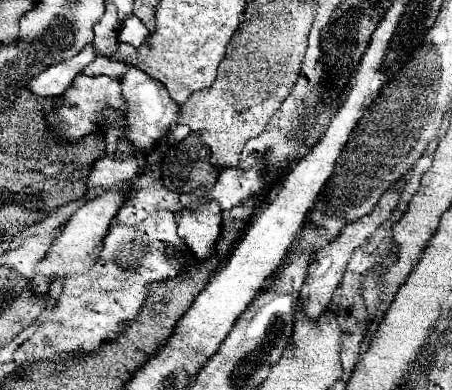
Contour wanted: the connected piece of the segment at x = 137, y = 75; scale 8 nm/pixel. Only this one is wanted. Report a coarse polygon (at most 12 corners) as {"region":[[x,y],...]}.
{"region":[[138,71],[120,79],[126,121],[104,109],[106,155],[126,135],[134,153],[150,151],[172,125],[180,105],[166,87]]}

